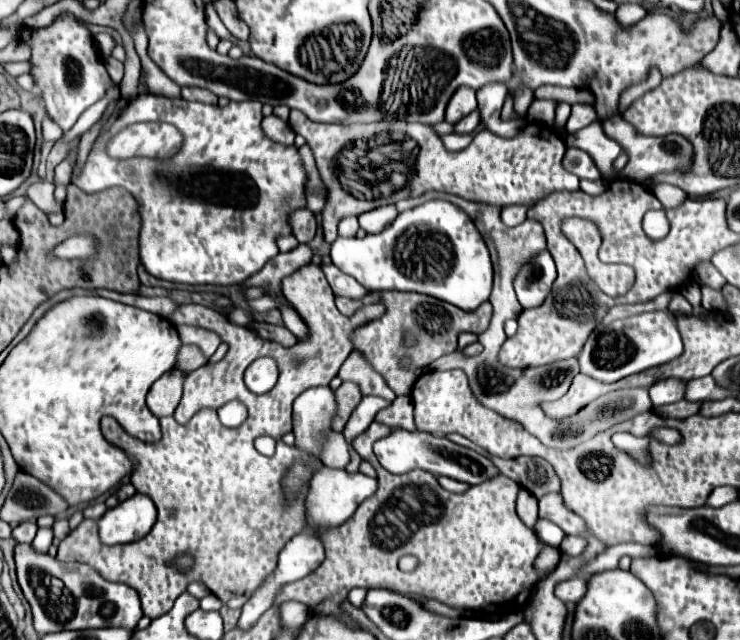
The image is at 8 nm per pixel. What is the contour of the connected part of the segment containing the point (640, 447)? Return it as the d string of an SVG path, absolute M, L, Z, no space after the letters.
M619 432L619 434L613 436L613 442L615 442L617 448L629 452L629 454L631 454L633 458L637 458L639 462L643 462L643 464L649 462L649 454L647 454L647 444L649 444L649 440L647 440L647 438L635 438L635 436L627 434L627 432Z

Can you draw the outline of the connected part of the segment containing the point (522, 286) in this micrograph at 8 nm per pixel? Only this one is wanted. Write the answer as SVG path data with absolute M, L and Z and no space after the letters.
M549 250L539 252L533 256L533 260L517 272L513 280L513 288L517 294L517 300L523 308L535 308L543 304L547 294L551 292L551 286L555 282L555 262L549 254Z

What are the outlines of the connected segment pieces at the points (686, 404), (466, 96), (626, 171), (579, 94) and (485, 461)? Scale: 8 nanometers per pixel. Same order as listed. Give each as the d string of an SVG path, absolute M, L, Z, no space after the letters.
M681 400L677 404L671 404L671 406L665 406L665 408L657 408L657 414L661 418L687 418L687 416L693 416L697 414L701 402L689 402L689 400Z
M461 86L449 100L447 104L447 112L445 112L445 120L451 124L457 124L463 116L467 116L469 112L473 112L477 108L477 100L475 100L475 90Z
M619 114L603 120L603 128L605 134L611 136L613 140L617 140L623 150L629 154L629 162L627 166L621 170L621 177L633 180L633 182L649 182L651 178L659 176L659 174L669 174L669 172L689 172L691 164L693 164L693 146L687 138L679 136L679 134L667 134L661 138L649 138L649 136L639 136L631 124L627 124Z
M539 86L535 90L535 98L553 98L557 102L567 102L567 104L575 104L575 102L593 104L593 100L595 100L595 96L589 90L561 88L561 86Z
M397 428L393 434L389 434L383 440L377 440L375 446L375 456L381 462L381 466L393 474L405 474L409 470L421 468L431 472L433 476L449 476L453 480L459 482L467 482L467 484L481 484L485 480L491 480L495 476L499 476L499 470L495 464L491 464L491 460L471 448L463 448L459 444L449 442L447 438L439 438L427 432L407 432L403 428Z

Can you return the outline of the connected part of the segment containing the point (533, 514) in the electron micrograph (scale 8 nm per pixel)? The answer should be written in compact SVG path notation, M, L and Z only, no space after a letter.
M521 490L519 492L519 498L517 498L517 514L523 520L523 524L535 532L535 524L539 520L539 516L537 516L537 498L531 496L527 490Z

